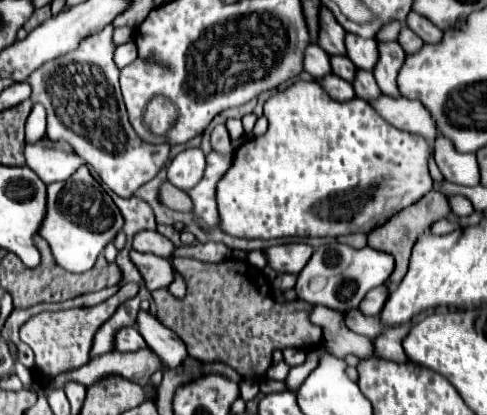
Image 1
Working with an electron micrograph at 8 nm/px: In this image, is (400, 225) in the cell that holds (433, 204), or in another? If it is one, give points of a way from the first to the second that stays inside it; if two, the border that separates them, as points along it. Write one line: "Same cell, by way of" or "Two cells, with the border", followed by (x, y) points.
Same cell, by way of (417, 222)

